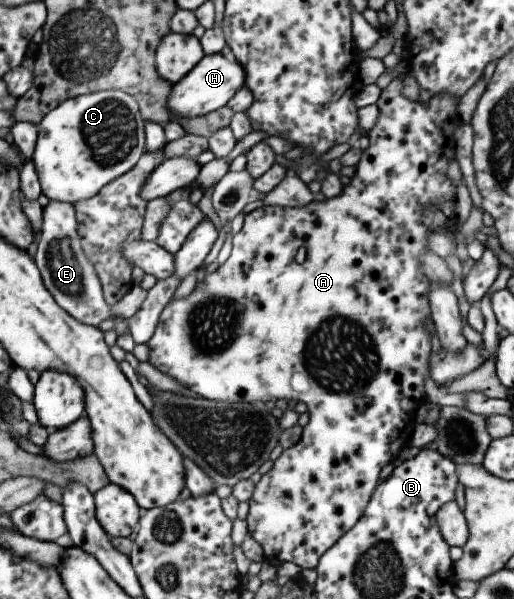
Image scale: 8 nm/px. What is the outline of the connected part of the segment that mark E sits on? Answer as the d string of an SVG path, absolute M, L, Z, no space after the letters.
M50 200L43 208L42 235L38 242L34 263L40 270L46 289L52 293L56 303L66 313L69 313L80 323L96 327L104 319L112 320L114 317L130 319L142 307L148 291L140 285L134 286L126 293L124 300L116 305L108 305L104 297L101 281L92 263L86 259L78 231L76 216L72 203Z

